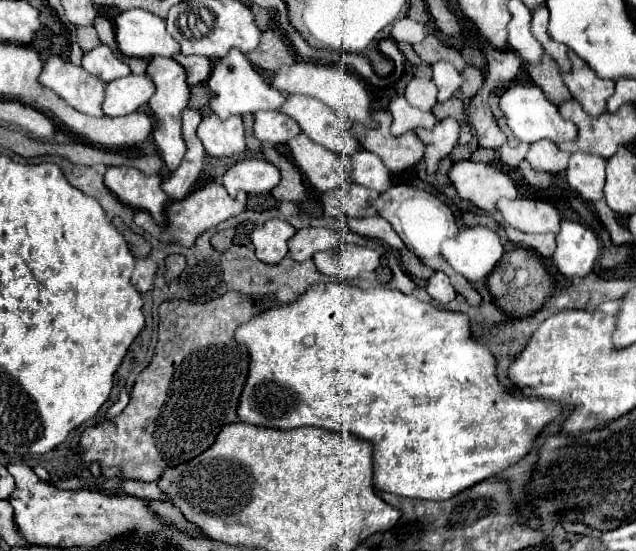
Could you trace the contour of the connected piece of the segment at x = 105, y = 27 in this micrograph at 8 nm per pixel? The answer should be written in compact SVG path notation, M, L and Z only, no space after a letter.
M96 16L96 20L94 20L94 28L96 28L96 32L98 32L100 42L104 42L106 46L112 48L112 52L116 52L116 50L118 50L118 44L116 44L116 36L114 36L114 28L112 28L112 24L110 24L104 16Z

